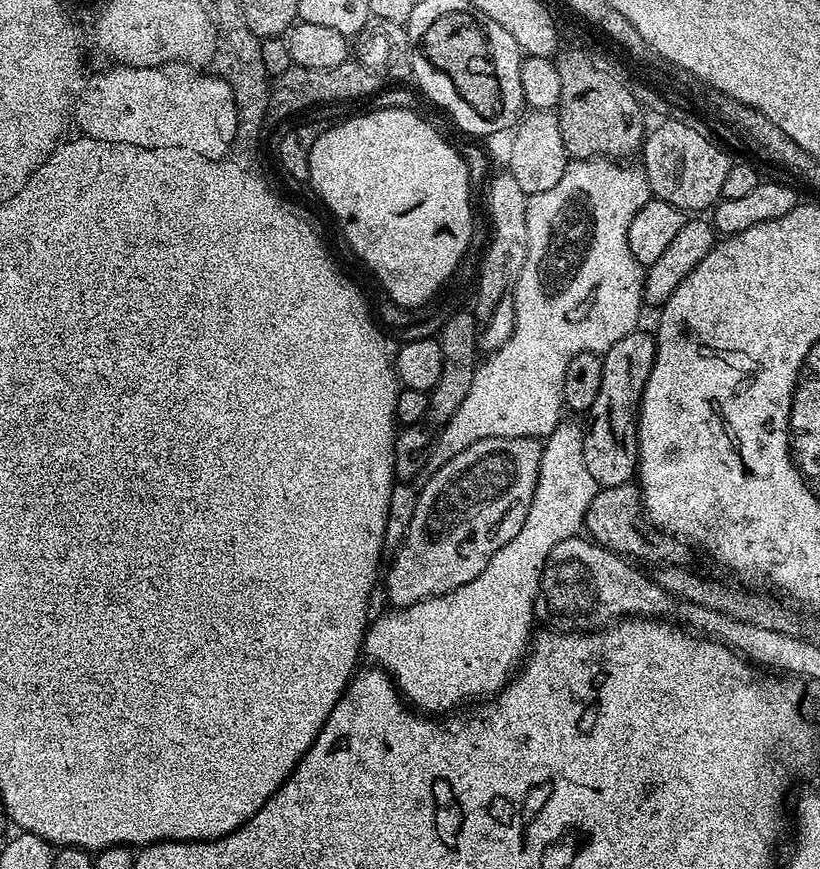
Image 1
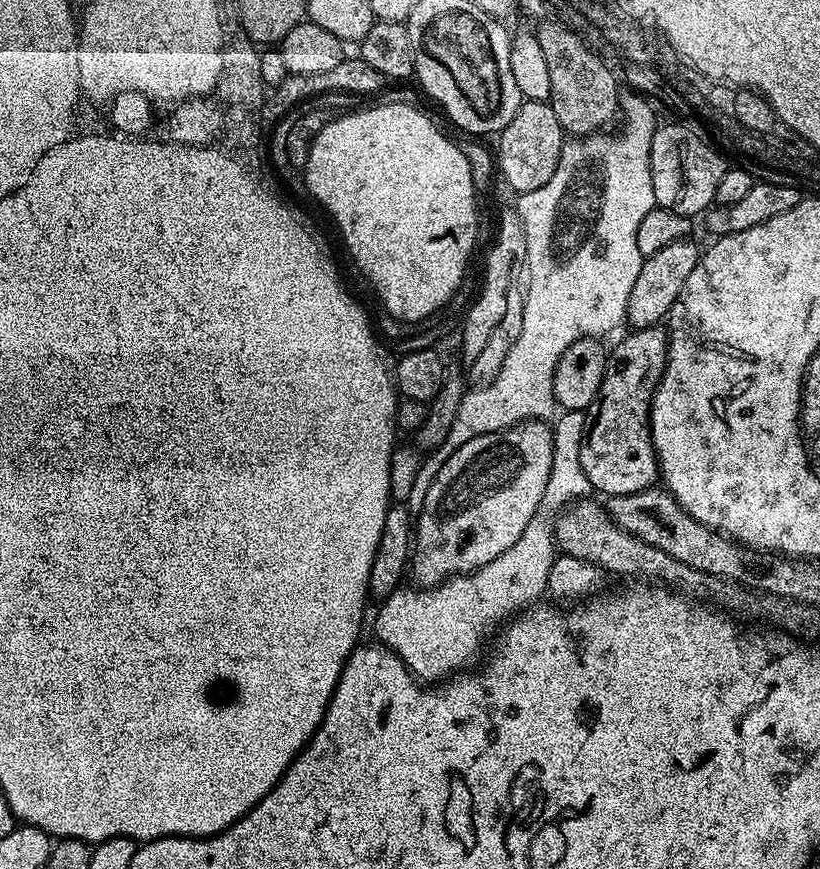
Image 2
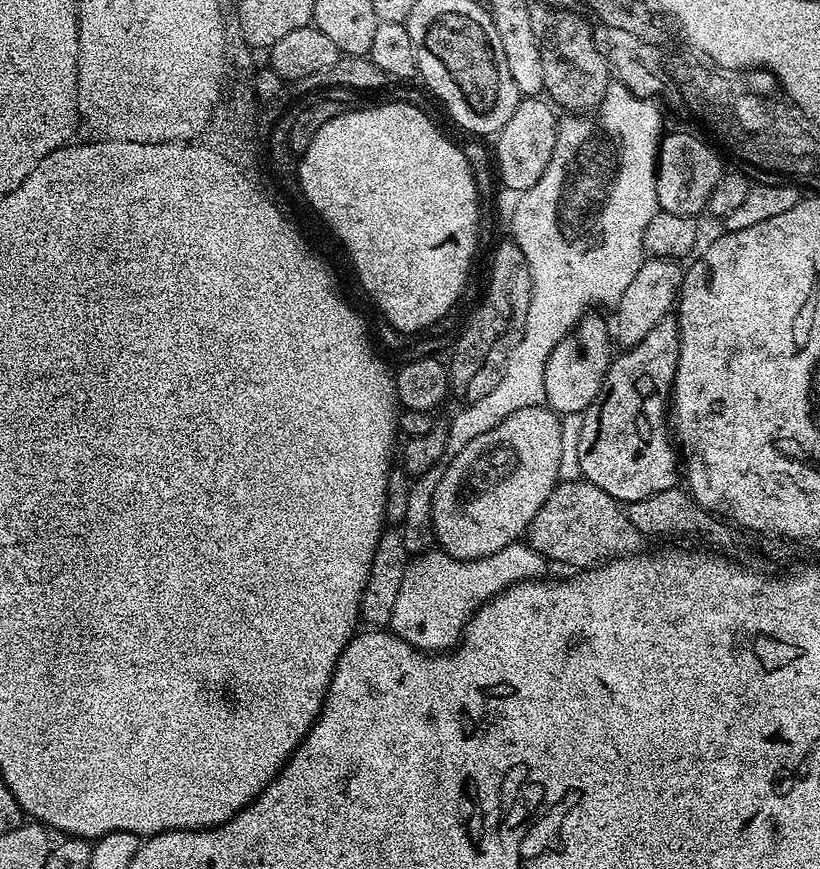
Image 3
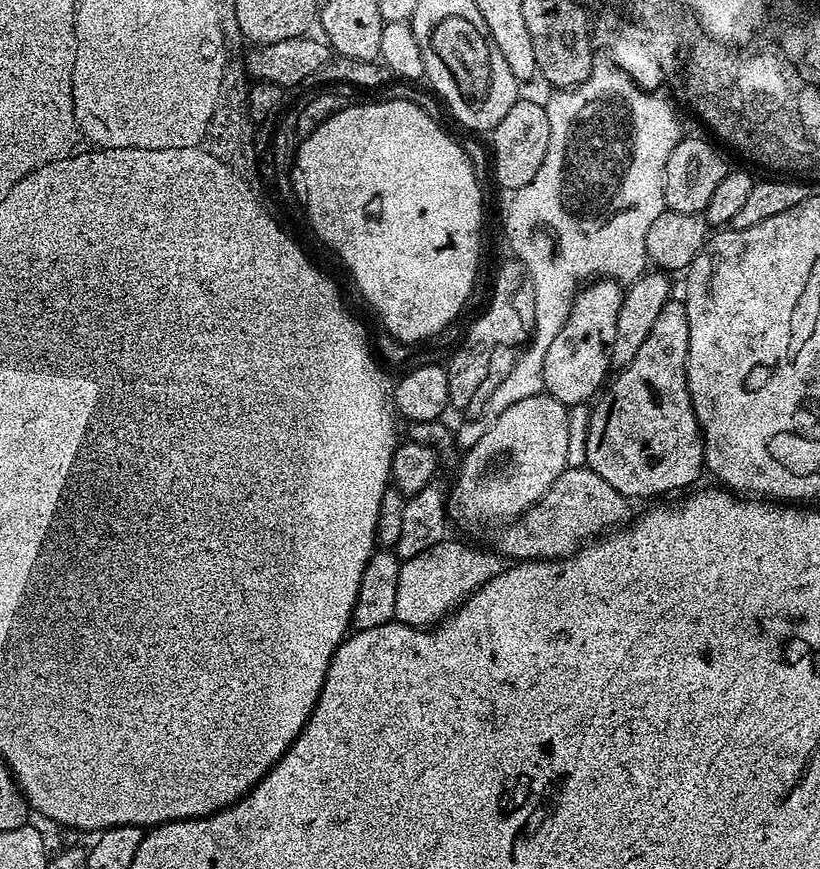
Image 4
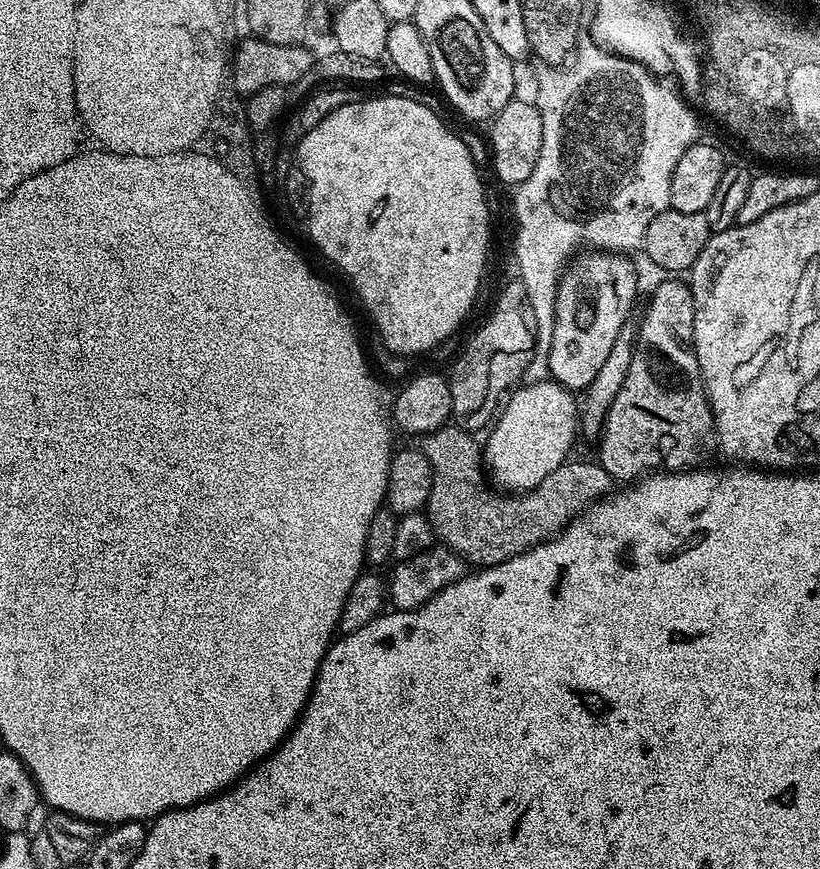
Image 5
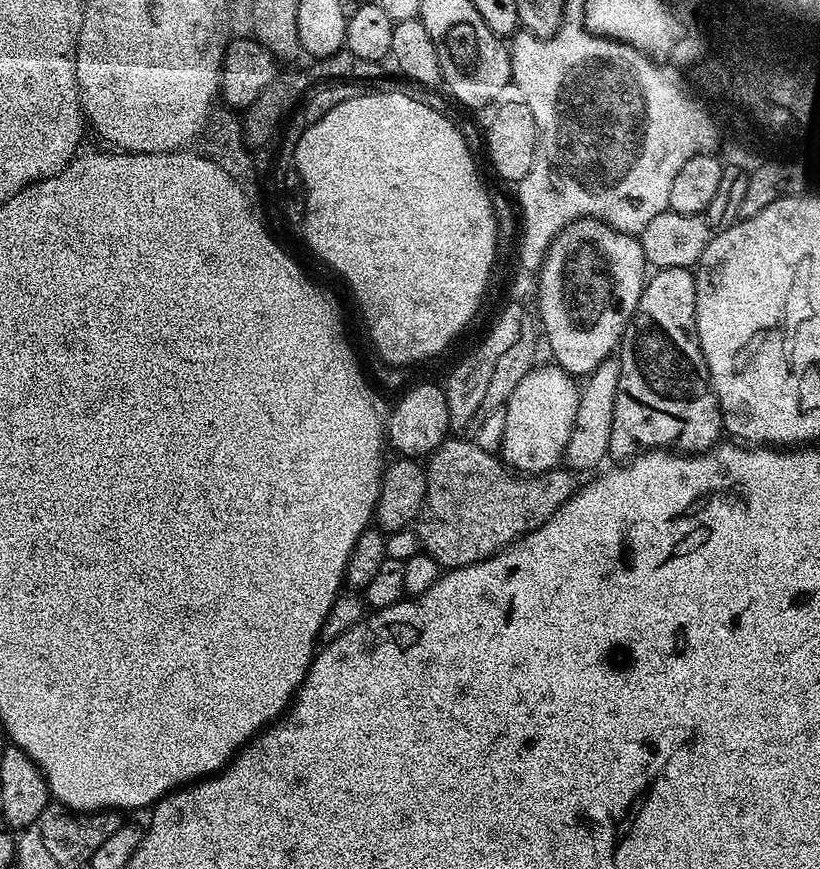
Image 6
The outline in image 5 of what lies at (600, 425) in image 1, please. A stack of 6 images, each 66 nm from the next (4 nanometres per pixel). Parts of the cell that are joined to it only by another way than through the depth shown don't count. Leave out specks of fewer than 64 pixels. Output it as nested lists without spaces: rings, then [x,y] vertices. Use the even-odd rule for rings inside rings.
[[[664,278],[664,281],[652,292],[652,297],[648,300],[648,309],[644,312],[644,321],[639,321],[636,334],[636,345],[634,346],[634,358],[630,358],[630,370],[626,370],[626,382],[622,382],[622,390],[618,390],[618,398],[610,406],[606,414],[604,430],[598,437],[600,444],[600,456],[598,463],[604,467],[606,474],[610,474],[616,482],[635,482],[651,473],[661,470],[666,472],[683,472],[685,470],[695,470],[707,465],[708,460],[718,448],[716,439],[716,427],[712,417],[712,407],[708,404],[708,394],[704,391],[704,380],[700,376],[700,367],[696,351],[692,349],[692,335],[694,334],[694,302],[692,301],[692,289],[687,283],[684,284],[680,278]]]

